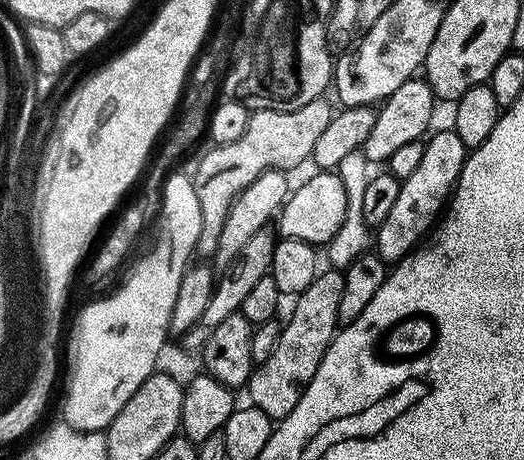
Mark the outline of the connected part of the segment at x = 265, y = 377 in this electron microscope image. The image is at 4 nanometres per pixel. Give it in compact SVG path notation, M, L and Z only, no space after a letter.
M326 270L318 274L304 293L296 296L293 316L289 324L284 324L279 345L275 353L271 353L271 361L260 364L247 384L247 392L253 398L250 399L252 406L263 409L271 420L280 421L295 413L299 401L303 401L303 393L307 393L311 381L315 381L315 373L319 373L327 349L331 349L337 340L343 323L339 317L339 305L342 304L345 276L340 270Z

